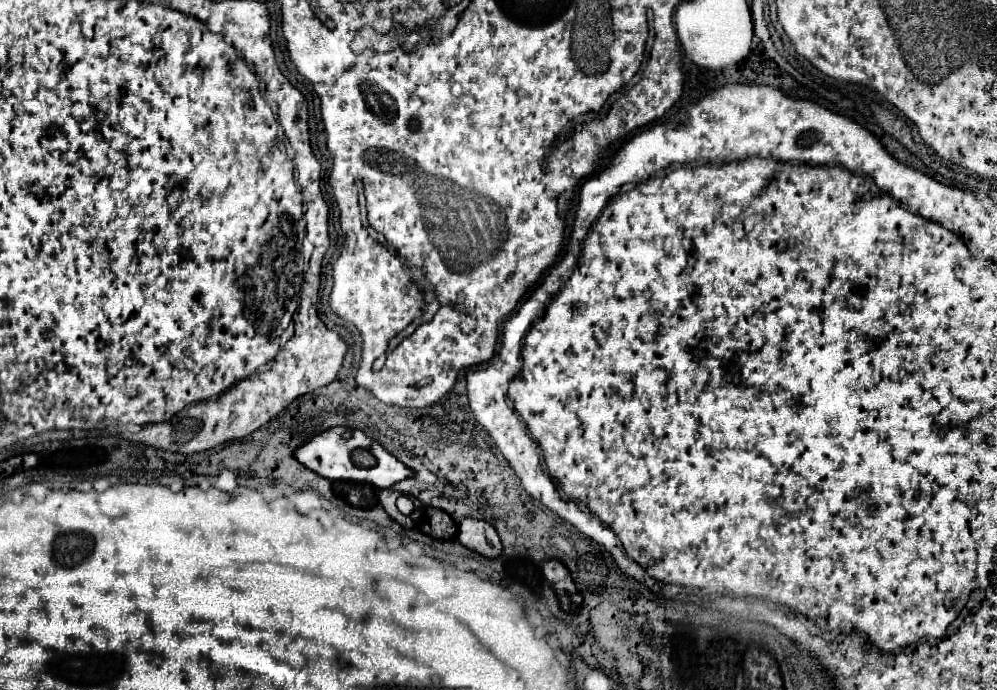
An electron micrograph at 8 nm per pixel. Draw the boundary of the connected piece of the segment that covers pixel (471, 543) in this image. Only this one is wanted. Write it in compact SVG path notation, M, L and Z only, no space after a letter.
M462 518L460 520L458 540L466 548L470 548L486 558L496 558L502 550L502 544L500 544L500 538L498 538L494 526L490 522L478 520L478 518Z

